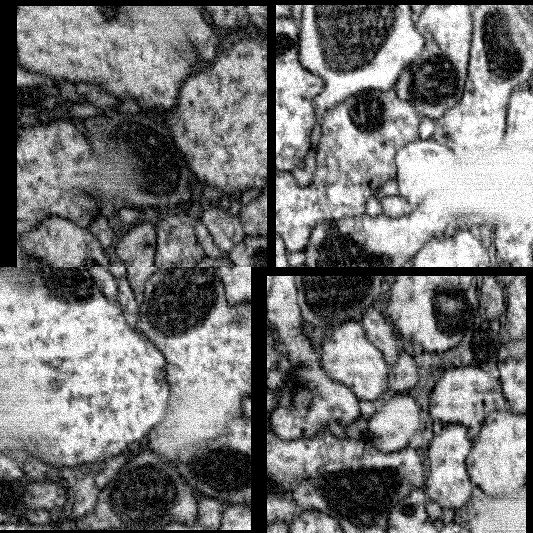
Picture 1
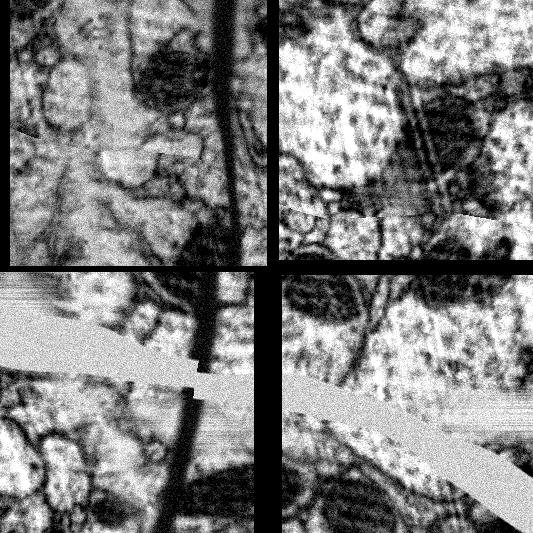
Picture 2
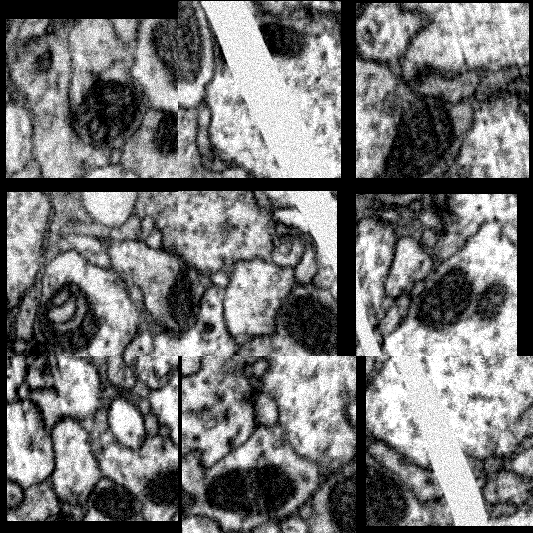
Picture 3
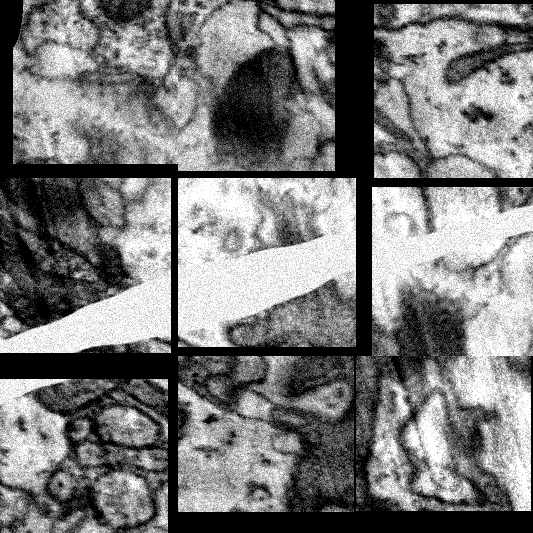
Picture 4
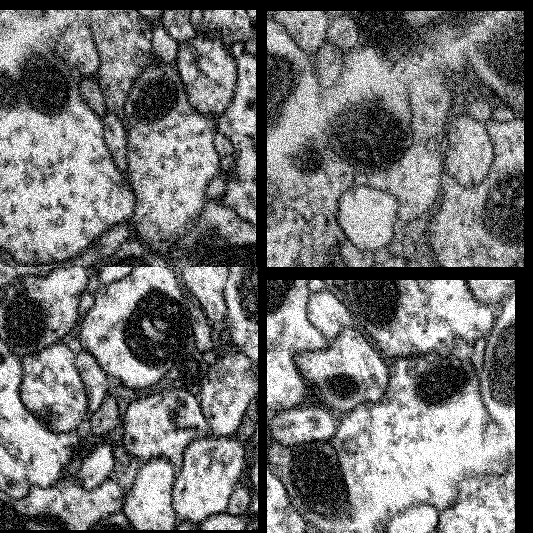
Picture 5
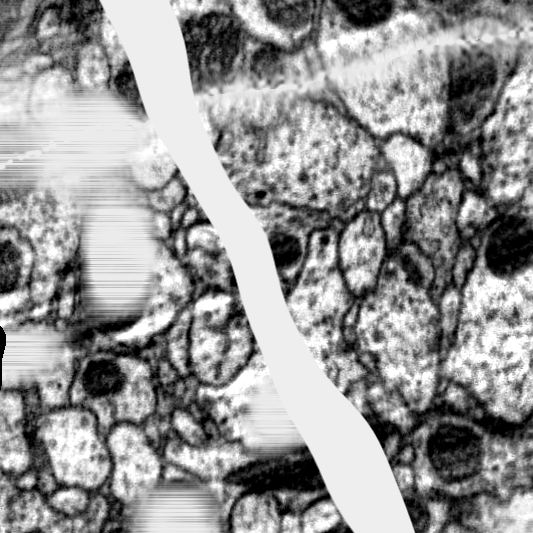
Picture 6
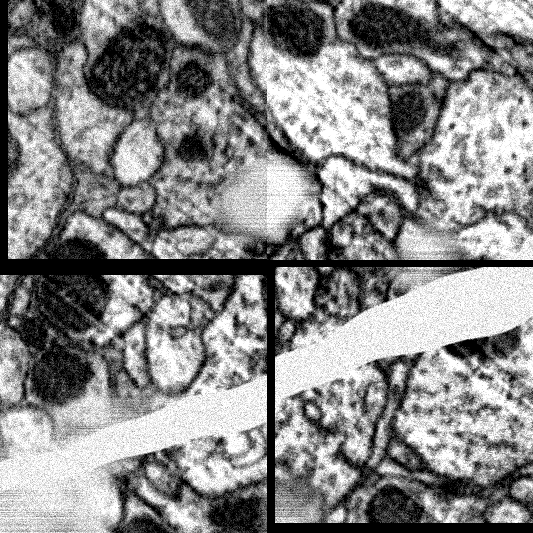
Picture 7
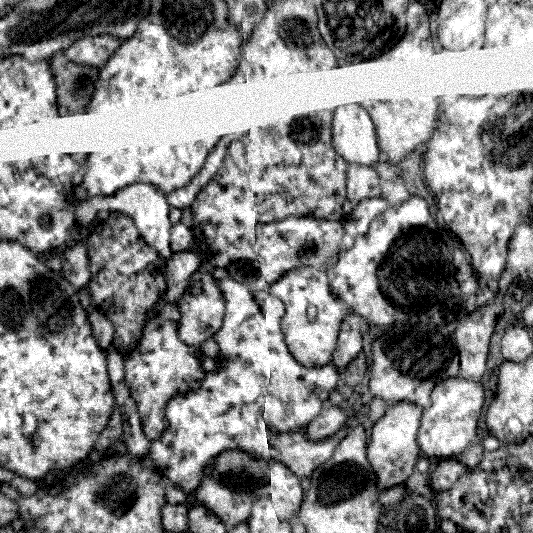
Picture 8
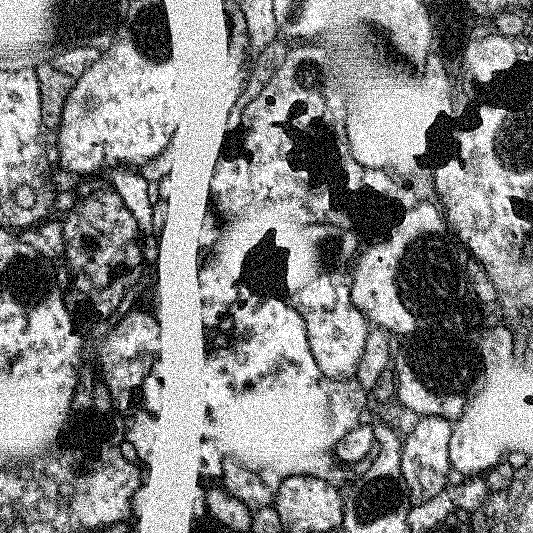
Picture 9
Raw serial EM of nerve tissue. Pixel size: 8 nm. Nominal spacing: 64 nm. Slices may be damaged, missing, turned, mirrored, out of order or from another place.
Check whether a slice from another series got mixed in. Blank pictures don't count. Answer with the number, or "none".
4

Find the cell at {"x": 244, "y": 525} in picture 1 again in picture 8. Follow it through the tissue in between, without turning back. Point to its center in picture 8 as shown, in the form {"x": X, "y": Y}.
{"x": 210, "y": 529}

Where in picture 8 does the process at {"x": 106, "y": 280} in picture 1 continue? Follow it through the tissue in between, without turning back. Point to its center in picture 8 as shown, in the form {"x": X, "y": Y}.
{"x": 103, "y": 331}

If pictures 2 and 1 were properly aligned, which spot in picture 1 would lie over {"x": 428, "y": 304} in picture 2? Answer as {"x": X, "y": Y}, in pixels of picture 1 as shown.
{"x": 79, "y": 306}

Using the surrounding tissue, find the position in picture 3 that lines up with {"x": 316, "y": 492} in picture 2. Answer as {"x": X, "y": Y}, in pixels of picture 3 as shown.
{"x": 318, "y": 487}

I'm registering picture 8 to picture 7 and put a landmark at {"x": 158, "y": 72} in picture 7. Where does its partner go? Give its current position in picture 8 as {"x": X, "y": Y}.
{"x": 333, "y": 27}

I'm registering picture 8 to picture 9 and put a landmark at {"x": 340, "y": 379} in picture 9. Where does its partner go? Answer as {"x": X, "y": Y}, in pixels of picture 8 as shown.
{"x": 309, "y": 369}

